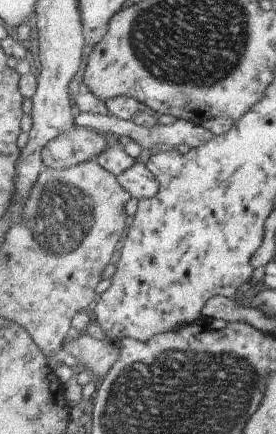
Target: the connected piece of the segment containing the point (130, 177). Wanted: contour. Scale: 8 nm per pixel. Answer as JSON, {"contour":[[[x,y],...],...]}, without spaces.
{"contour":[[[135,163],[125,173],[118,175],[118,180],[128,192],[131,192],[132,197],[138,200],[151,199],[160,190],[159,180],[145,163]]]}

